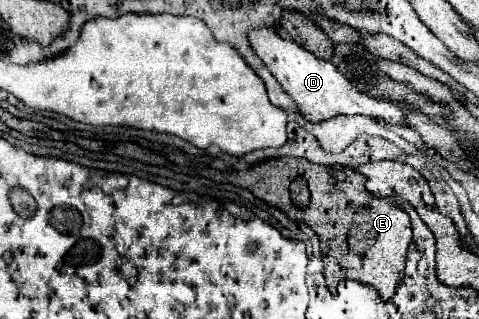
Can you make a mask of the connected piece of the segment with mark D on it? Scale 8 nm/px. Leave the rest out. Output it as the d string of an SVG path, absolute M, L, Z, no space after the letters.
M254 28L250 30L248 38L250 38L250 46L254 48L254 52L268 66L268 70L282 84L282 88L292 96L292 100L298 106L298 112L308 122L322 122L338 114L346 114L346 116L360 114L360 116L370 116L370 118L384 118L384 122L392 126L408 126L398 106L358 92L330 62L316 58L308 50L304 50L298 42L282 38L272 28Z

